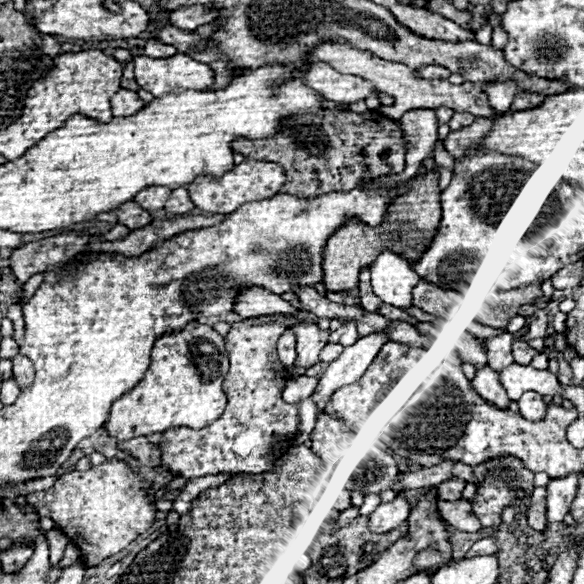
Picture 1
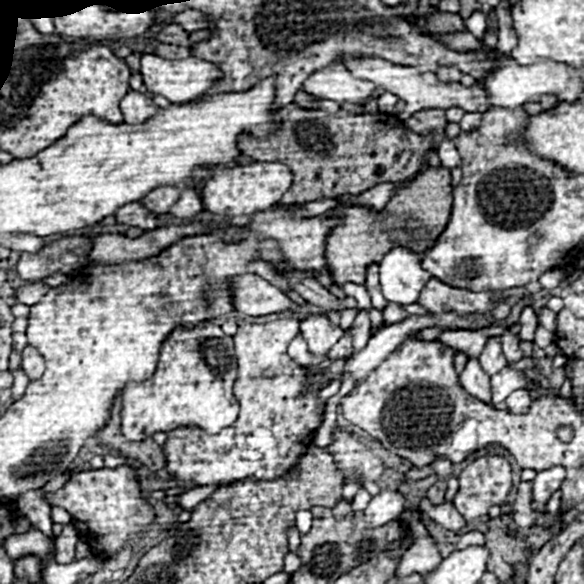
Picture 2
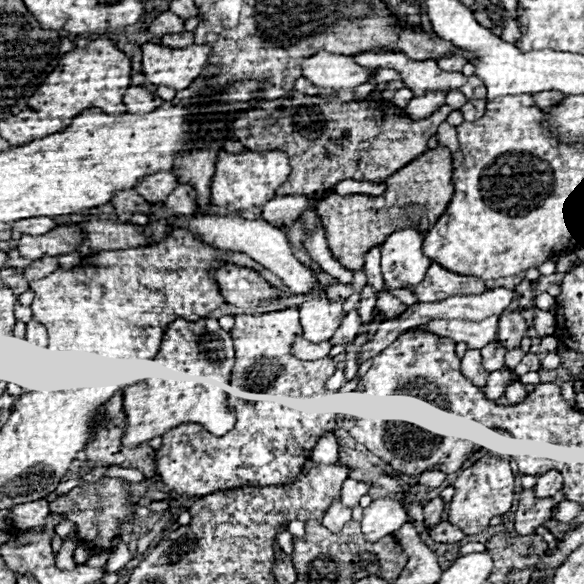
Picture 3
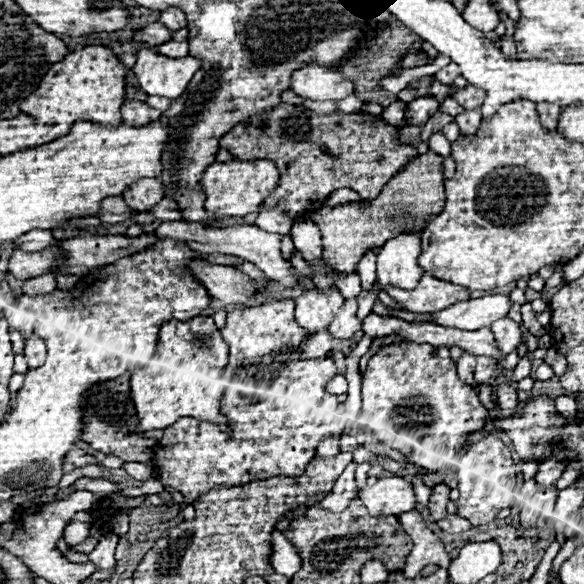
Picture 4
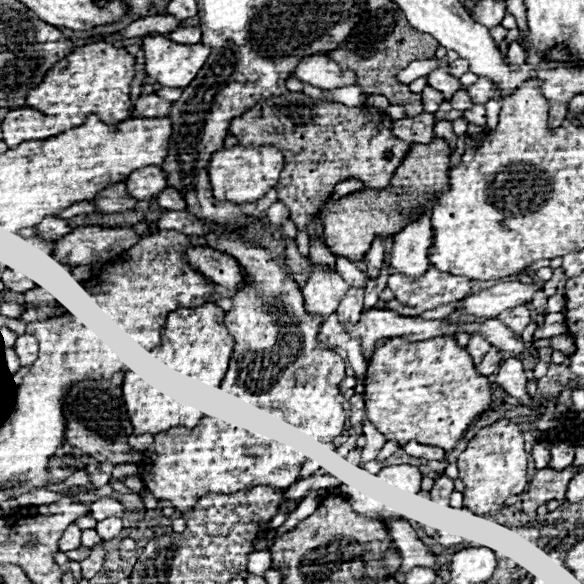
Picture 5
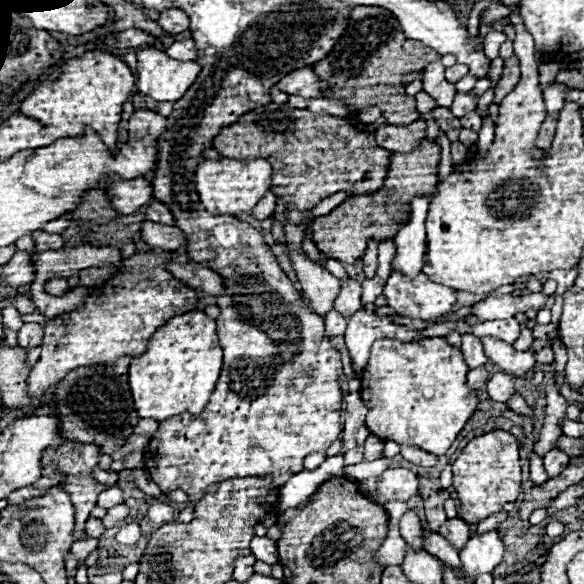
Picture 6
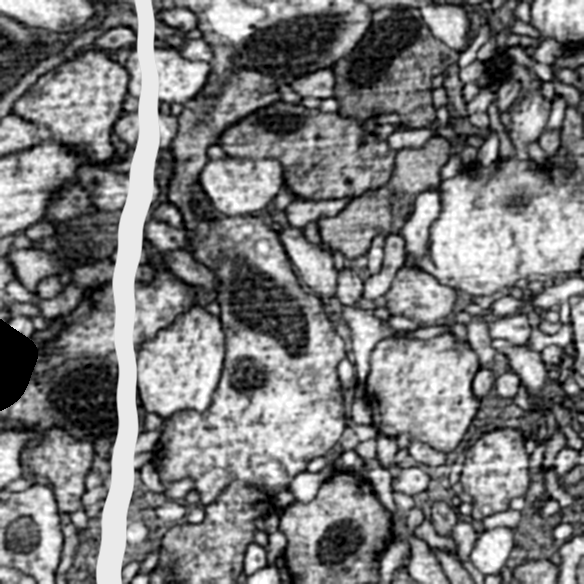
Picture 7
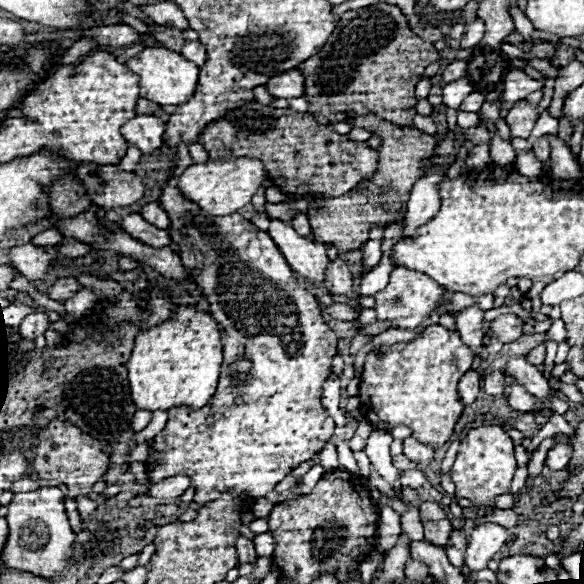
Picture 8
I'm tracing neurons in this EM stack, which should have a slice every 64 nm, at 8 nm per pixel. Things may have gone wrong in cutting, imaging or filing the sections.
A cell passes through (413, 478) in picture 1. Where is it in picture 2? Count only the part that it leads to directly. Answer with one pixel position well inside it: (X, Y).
(416, 474)

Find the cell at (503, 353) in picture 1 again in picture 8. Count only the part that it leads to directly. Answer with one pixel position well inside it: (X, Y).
(469, 387)

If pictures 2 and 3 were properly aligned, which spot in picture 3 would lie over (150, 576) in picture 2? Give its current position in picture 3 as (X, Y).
(149, 582)

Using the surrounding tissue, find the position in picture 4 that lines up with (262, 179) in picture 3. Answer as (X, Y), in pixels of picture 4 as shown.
(257, 187)

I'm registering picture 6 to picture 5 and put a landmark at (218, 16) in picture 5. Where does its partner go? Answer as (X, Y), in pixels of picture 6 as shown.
(208, 32)

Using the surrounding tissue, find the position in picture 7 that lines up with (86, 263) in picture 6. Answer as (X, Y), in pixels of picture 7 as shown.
(76, 263)

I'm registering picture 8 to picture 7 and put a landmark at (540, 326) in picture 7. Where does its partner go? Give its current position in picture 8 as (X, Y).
(531, 326)

